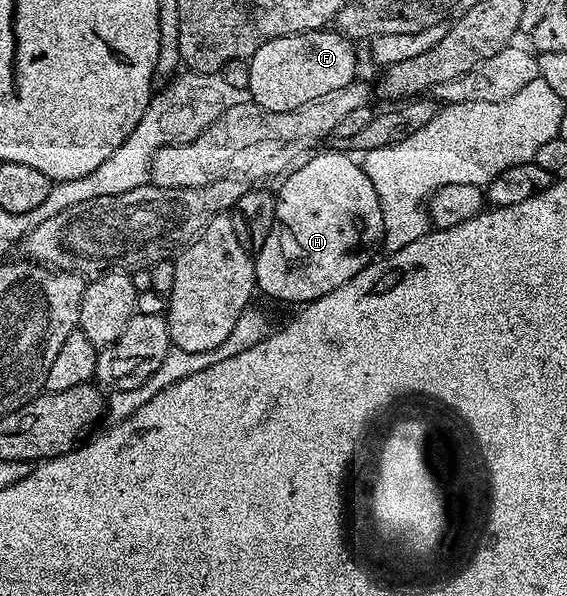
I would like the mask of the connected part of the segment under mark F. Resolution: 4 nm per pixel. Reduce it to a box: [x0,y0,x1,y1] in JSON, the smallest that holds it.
[248,27,357,113]

